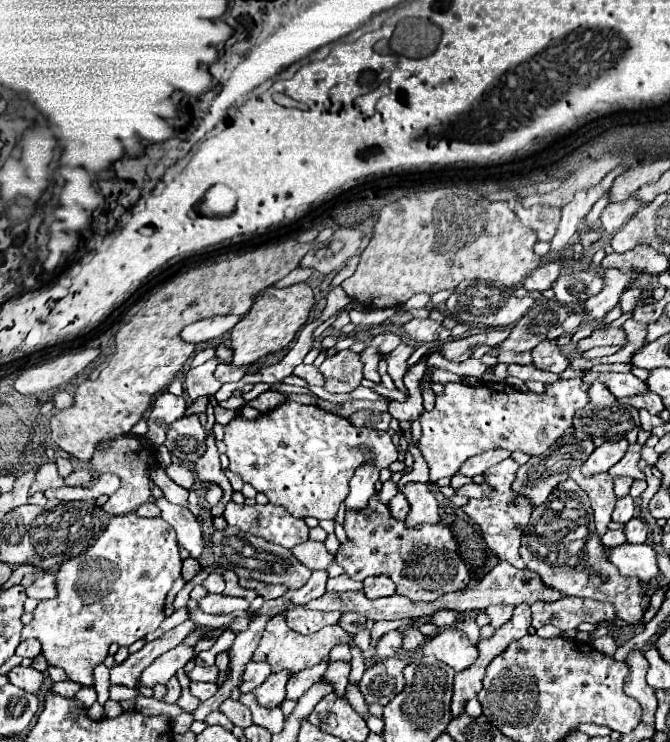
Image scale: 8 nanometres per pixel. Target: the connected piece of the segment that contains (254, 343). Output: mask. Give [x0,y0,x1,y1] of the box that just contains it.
[231,283,313,367]

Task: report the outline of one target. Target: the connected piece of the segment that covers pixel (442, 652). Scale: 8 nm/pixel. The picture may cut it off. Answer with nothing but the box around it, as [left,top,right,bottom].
[421,627,477,671]

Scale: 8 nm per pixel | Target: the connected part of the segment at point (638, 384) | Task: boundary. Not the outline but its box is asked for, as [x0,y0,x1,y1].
[583,373,647,397]

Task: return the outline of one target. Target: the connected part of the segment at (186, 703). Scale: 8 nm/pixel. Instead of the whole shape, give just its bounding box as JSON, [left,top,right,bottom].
[175,687,199,713]

